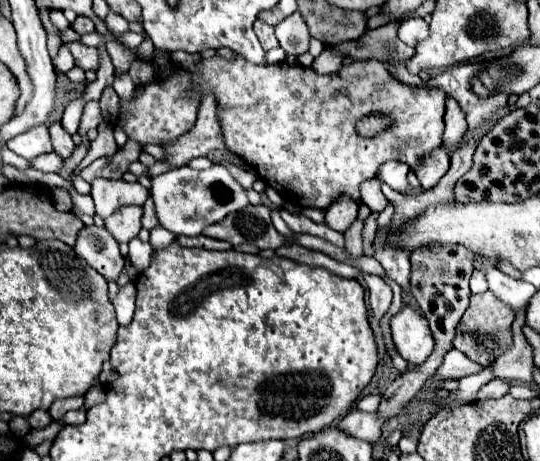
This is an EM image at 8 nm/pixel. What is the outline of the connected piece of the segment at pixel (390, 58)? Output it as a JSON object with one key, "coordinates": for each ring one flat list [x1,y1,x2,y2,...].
{"coordinates":[[390,22,380,28,368,30,358,40,342,42,332,46,338,54,350,56,352,60,380,60,382,64,404,64,414,54,412,46,406,46,398,38,398,24]]}

